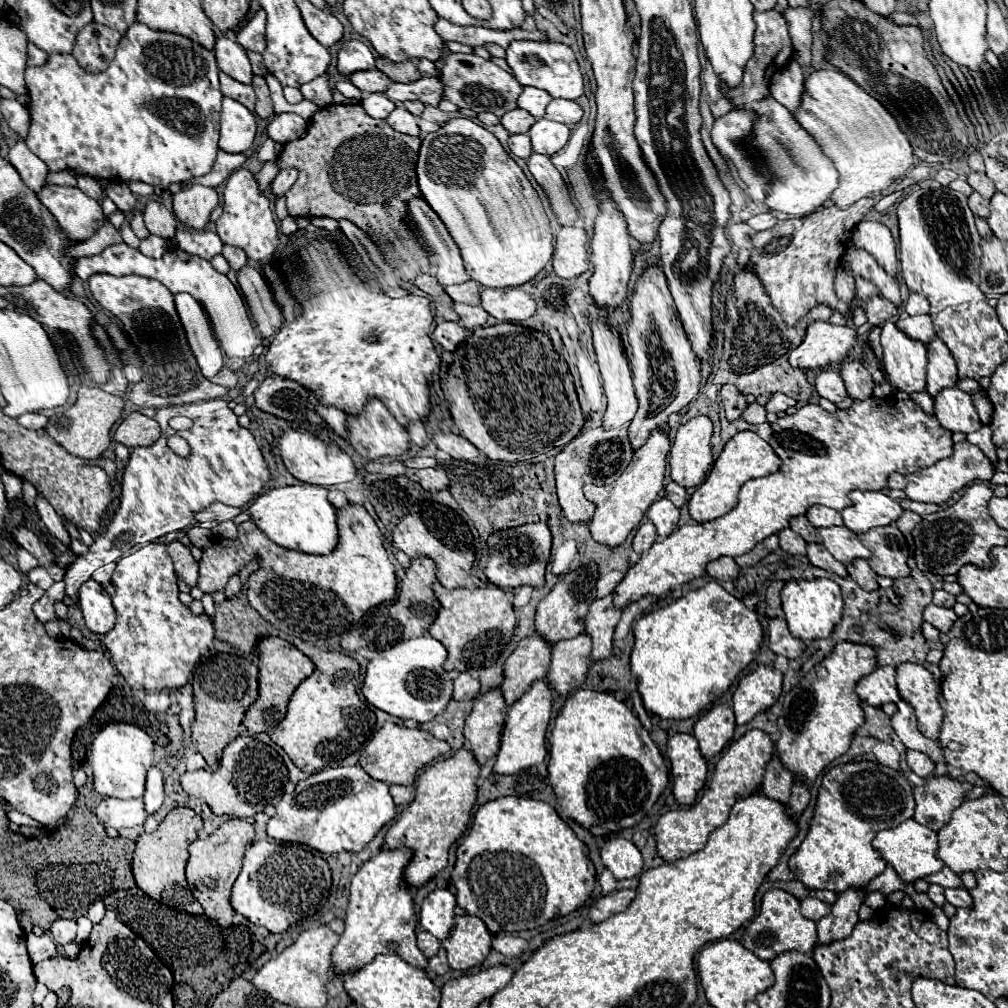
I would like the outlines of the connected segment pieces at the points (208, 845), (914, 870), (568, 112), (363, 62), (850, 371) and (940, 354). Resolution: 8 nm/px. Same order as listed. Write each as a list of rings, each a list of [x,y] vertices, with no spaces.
[[[229,818],[211,836],[207,836],[205,840],[195,840],[189,846],[189,862],[187,862],[189,888],[193,896],[199,900],[199,904],[203,906],[205,914],[225,928],[231,926],[231,918],[235,914],[229,902],[231,886],[241,872],[247,842],[251,842],[251,838],[255,838],[255,830],[251,822],[241,818]]]
[[[905,820],[903,824],[889,828],[889,830],[881,830],[877,832],[873,846],[881,852],[881,856],[885,858],[887,864],[891,864],[897,874],[901,876],[903,882],[915,882],[919,878],[925,878],[929,874],[939,872],[945,864],[941,860],[937,860],[937,850],[939,850],[939,838],[937,832],[933,832],[931,828],[911,820]]]
[[[551,100],[547,106],[547,120],[555,120],[567,126],[575,126],[583,116],[583,110],[577,102],[573,100]]]
[[[349,40],[341,46],[337,56],[337,68],[343,76],[349,76],[357,70],[371,70],[375,68],[375,58],[371,50],[361,40]]]
[[[843,362],[841,378],[845,382],[847,394],[855,400],[865,400],[873,394],[873,378],[861,362]]]
[[[935,338],[927,344],[927,358],[927,392],[931,396],[937,396],[941,388],[953,388],[959,380],[957,366],[947,344],[941,338]]]

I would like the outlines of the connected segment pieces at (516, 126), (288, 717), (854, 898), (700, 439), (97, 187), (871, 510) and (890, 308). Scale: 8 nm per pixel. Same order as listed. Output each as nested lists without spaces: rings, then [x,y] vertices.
[[[515,108],[501,118],[501,124],[509,134],[525,134],[535,124],[535,118],[529,112]]]
[[[293,642],[315,664],[313,676],[303,680],[289,700],[289,708],[279,726],[271,732],[271,740],[281,746],[297,768],[307,774],[335,766],[349,754],[361,750],[373,734],[375,714],[357,696],[359,664],[351,656],[317,648],[315,644]]]
[[[847,888],[845,892],[841,892],[837,896],[837,902],[833,904],[831,914],[817,922],[819,944],[829,944],[833,940],[843,940],[845,936],[849,936],[859,920],[857,912],[865,898],[865,888]]]
[[[695,416],[677,430],[677,436],[669,452],[671,478],[677,484],[693,488],[705,480],[705,474],[713,466],[709,444],[711,434],[713,422],[707,416]]]
[[[79,176],[79,190],[85,192],[87,196],[95,198],[95,200],[101,200],[103,198],[103,188],[101,184],[95,180],[95,178],[89,178],[89,176]]]
[[[855,490],[849,494],[849,498],[853,506],[843,508],[841,516],[845,520],[845,526],[855,534],[867,532],[877,526],[893,524],[903,514],[903,508],[899,506],[899,502],[891,500],[883,492]]]
[[[883,296],[869,298],[867,302],[863,302],[863,308],[867,312],[869,324],[873,324],[873,326],[881,326],[887,320],[895,320],[895,316],[899,314],[899,308],[891,300],[887,300]]]

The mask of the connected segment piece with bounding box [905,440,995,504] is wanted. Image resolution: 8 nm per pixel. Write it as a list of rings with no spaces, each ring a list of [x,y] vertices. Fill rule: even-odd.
[[[963,440],[953,446],[953,454],[949,458],[939,460],[937,464],[923,468],[921,472],[907,474],[907,488],[905,494],[909,500],[915,502],[931,502],[931,504],[945,504],[957,490],[963,486],[969,486],[973,482],[989,482],[995,472],[995,466],[989,462],[989,458],[971,442]]]

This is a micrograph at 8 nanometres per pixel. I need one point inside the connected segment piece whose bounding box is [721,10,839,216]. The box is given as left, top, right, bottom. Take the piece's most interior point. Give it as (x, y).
(803, 177)

